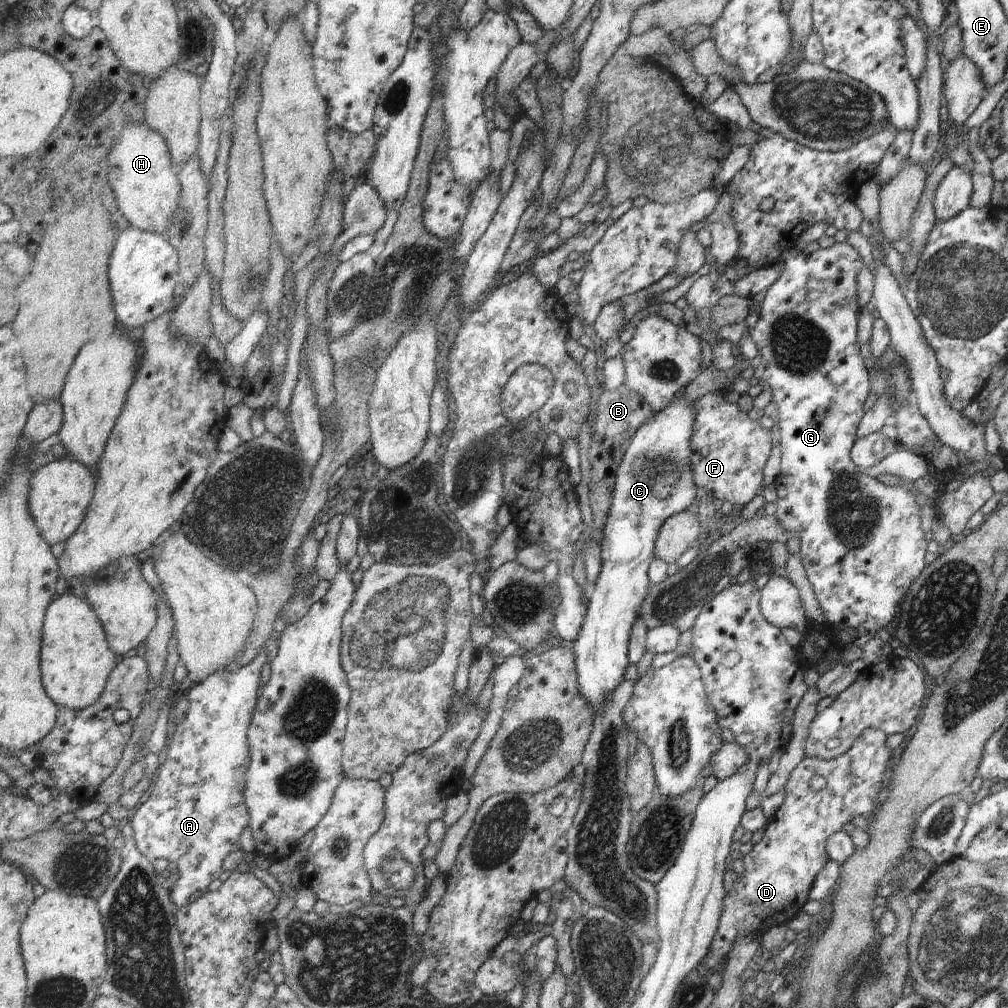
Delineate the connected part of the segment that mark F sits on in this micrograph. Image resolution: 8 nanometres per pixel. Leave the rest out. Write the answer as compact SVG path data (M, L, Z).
M708 392L692 404L697 411L692 436L692 467L696 485L701 490L699 498L706 492L711 499L743 506L757 494L765 494L769 482L765 476L765 462L772 447L770 431L717 392Z

